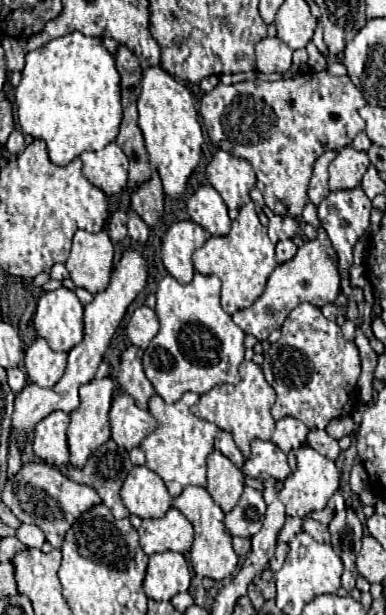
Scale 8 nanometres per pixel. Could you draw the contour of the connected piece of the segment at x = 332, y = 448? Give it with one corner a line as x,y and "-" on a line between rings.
311,430
309,436
307,436
307,442
313,450
317,450
319,454
323,454
325,458
329,460
339,460
339,454
341,454
341,448
337,444
335,438
331,438
325,430

